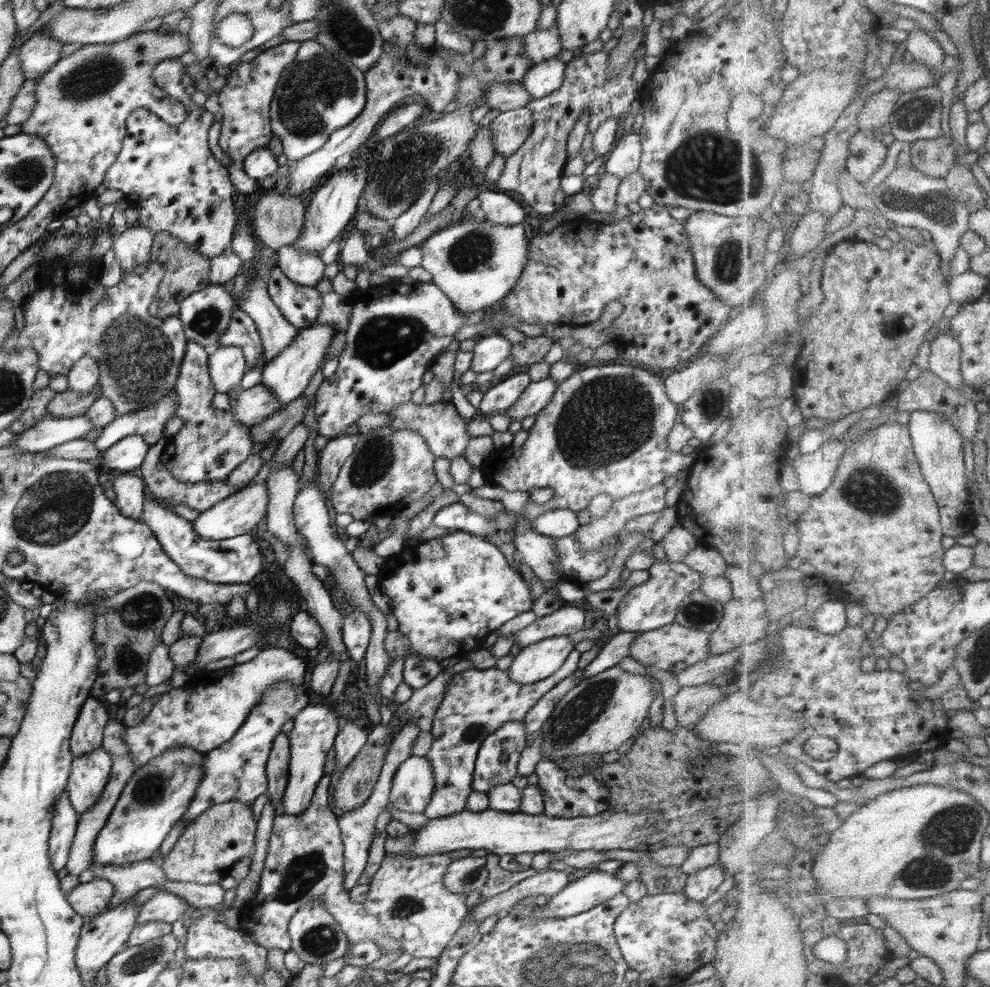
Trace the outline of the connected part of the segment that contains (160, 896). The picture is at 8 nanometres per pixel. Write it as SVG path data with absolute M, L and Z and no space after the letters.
M159 891L144 905L141 905L137 924L150 921L172 924L176 920L180 920L190 907L191 905L184 898L180 898L172 892Z

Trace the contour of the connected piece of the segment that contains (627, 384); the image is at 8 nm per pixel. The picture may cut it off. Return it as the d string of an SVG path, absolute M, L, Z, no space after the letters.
M620 361L578 367L559 385L544 410L535 415L536 422L532 424L529 437L520 448L513 449L510 446L507 451L496 448L484 459L479 467L484 472L486 484L501 486L508 492L526 492L532 487L555 492L544 504L536 504L531 500L525 503L525 520L534 520L554 509L568 509L575 513L587 510L591 500L603 492L618 500L623 496L644 492L655 484L662 486L666 478L677 476L680 470L689 469L696 457L695 454L684 455L669 448L668 435L676 425L680 408L668 398L663 379L657 373L652 374L649 369Z

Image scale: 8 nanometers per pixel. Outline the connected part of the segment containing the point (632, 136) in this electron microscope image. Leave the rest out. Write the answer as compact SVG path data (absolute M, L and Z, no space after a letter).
M632 131L626 132L608 153L608 160L603 164L602 170L618 178L626 178L639 169L641 154L641 136Z

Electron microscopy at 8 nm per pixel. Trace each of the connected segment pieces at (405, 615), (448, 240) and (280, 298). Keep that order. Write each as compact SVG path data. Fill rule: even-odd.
M455 531L426 540L416 547L406 545L399 554L386 561L377 578L376 590L390 598L392 613L399 624L397 631L407 636L411 653L437 661L474 650L502 624L533 607L532 592L522 574L508 565L499 549L487 545L484 539L466 531Z
M466 219L435 232L420 244L423 259L420 266L432 275L432 284L450 298L452 306L462 314L480 312L488 307L497 308L503 299L516 287L529 259L529 240L522 223L515 225L492 224L490 221Z
M276 266L270 274L267 292L282 316L296 329L310 328L316 323L323 300L315 287L292 283Z

